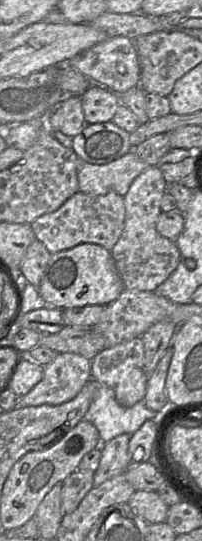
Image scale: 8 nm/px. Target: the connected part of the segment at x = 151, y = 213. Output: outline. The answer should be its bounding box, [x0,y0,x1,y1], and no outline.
[110,166,181,291]

